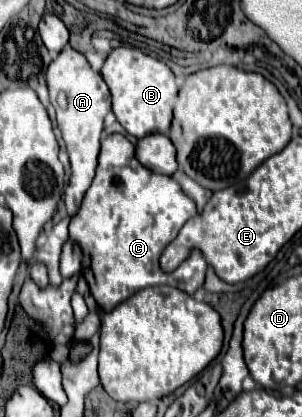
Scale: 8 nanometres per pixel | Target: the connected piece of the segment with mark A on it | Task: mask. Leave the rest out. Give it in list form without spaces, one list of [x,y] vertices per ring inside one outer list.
[[[65,46],[59,52],[59,56],[49,64],[47,88],[49,88],[49,102],[53,104],[57,112],[57,128],[61,130],[61,136],[69,154],[69,162],[71,162],[71,176],[69,176],[69,184],[65,188],[63,200],[65,200],[69,216],[73,216],[81,204],[85,190],[89,188],[95,176],[99,138],[103,130],[103,118],[111,110],[111,94],[101,74],[95,72],[85,60],[85,56],[73,50],[71,46]]]

